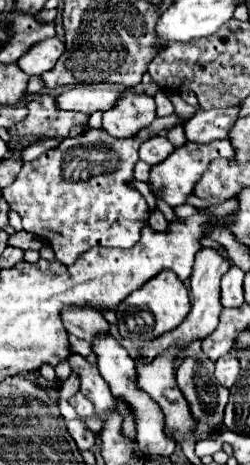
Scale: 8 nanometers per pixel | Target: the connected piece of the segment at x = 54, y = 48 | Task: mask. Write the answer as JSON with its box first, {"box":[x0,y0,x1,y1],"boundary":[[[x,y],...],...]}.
{"box":[16,37,64,75],"boundary":[[[50,37],[30,47],[16,63],[26,75],[42,75],[56,65],[62,53],[64,53],[64,43],[58,37]]]}

